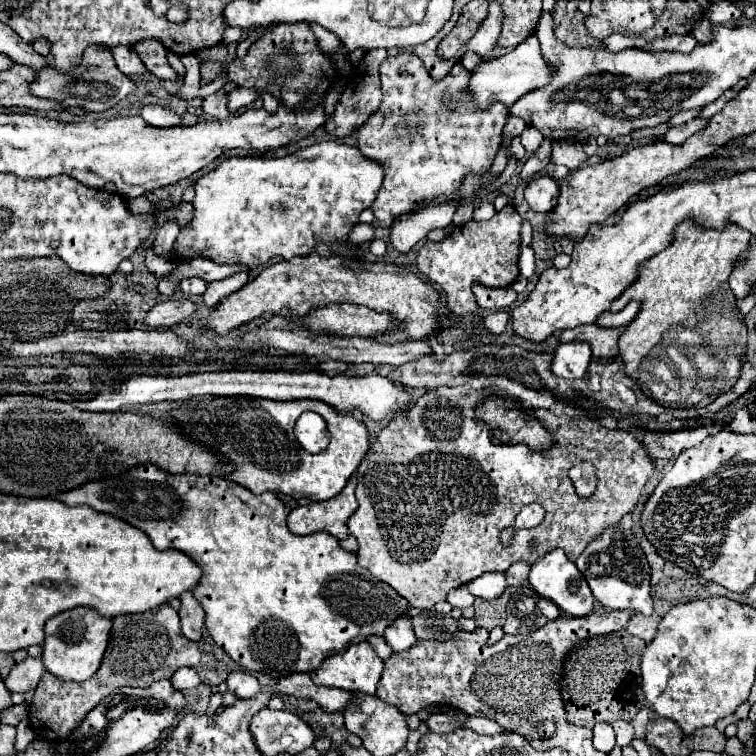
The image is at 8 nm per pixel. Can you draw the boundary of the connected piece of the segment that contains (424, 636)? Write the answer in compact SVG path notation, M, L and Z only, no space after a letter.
M412 610L412 628L418 640L448 640L460 632L460 624L450 614L432 610Z

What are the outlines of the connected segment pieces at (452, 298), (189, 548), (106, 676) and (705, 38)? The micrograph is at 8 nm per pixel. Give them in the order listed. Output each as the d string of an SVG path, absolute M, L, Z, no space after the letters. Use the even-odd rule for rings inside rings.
M504 206L494 218L486 222L470 220L462 226L456 226L452 234L440 242L428 240L416 258L416 266L420 274L426 274L432 282L440 284L442 290L448 294L448 308L452 314L462 316L468 312L478 310L476 298L470 290L474 282L480 282L490 288L508 288L518 270L518 256L520 256L520 230L522 218L514 210L514 206Z
M148 462L148 466L136 466L136 470L130 470L126 476L120 478L110 478L110 480L96 480L96 482L86 482L84 486L76 486L76 490L68 490L68 494L56 494L56 500L68 504L68 506L80 506L86 504L90 508L94 508L96 512L104 512L104 514L112 514L136 528L140 528L142 532L148 534L148 538L152 540L154 548L164 550L164 548L176 548L180 552L184 552L186 556L190 556L200 568L202 568L202 578L198 582L198 586L194 586L192 594L196 596L196 600L202 604L204 612L206 612L206 630L212 636L212 640L242 668L250 670L250 672L266 672L272 678L286 678L294 672L312 672L316 670L328 656L338 654L342 650L348 648L350 640L354 636L358 636L358 640L366 640L370 634L378 634L382 636L386 626L402 616L408 614L408 602L392 588L388 588L384 582L380 582L378 578L374 578L368 570L364 570L362 566L358 566L356 562L356 554L346 552L340 548L338 540L332 538L332 534L324 534L324 532L316 532L312 536L298 536L292 534L286 526L286 518L276 514L278 504L282 502L280 498L276 498L274 492L264 492L264 494L252 494L248 488L238 486L230 480L218 478L214 474L210 476L196 476L196 474L168 474L158 470L156 464Z
M158 606L144 614L116 616L110 632L108 650L98 672L84 682L64 682L54 674L44 674L36 686L30 704L30 722L38 738L56 742L64 740L84 720L84 716L108 694L120 686L150 686L162 678L172 676L178 668L194 668L200 662L200 646L180 632L178 612L170 606Z
M702 18L700 22L696 22L696 26L692 28L692 36L700 42L700 44L708 44L712 42L712 22L708 18Z

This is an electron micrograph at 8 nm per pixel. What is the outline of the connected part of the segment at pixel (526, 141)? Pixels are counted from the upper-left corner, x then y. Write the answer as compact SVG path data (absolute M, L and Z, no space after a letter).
M528 126L528 128L522 132L522 136L520 136L520 142L522 142L522 146L526 148L526 152L534 152L536 146L540 146L542 140L544 140L544 136L542 136L536 128L532 128L532 126Z

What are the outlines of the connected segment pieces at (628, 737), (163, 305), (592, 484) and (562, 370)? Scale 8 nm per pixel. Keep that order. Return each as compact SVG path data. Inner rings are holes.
M616 720L612 722L612 728L616 732L616 744L618 746L626 746L634 740L634 728L630 722L624 722L624 720Z
M164 300L164 302L158 302L152 308L152 312L146 314L144 324L150 328L166 328L166 326L172 326L178 320L190 316L192 312L194 312L194 304L188 300L182 300L180 304L178 304L178 300Z
M588 460L578 462L576 466L572 466L568 476L576 488L576 494L580 494L580 498L590 498L594 494L598 476L596 476L596 468L592 466L592 462L588 462Z
M566 342L556 348L552 372L562 378L584 378L590 360L592 350L588 342Z

